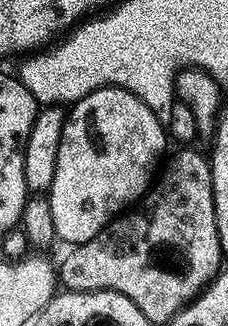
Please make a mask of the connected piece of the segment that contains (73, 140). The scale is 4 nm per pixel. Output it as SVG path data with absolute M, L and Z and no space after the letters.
M102 88L75 101L63 121L61 146L57 150L57 174L53 174L49 193L56 237L62 243L64 240L67 246L84 244L89 238L97 238L103 227L116 216L138 205L156 179L166 144L169 144L169 136L164 121L129 90Z

